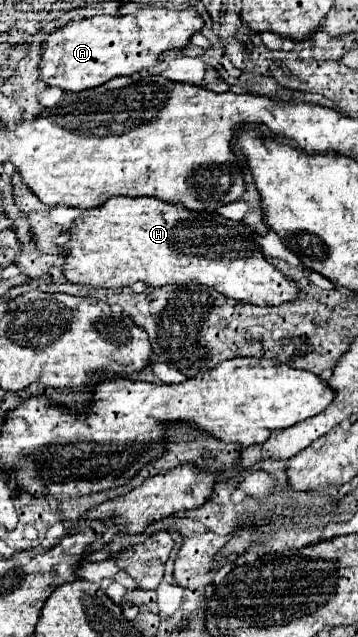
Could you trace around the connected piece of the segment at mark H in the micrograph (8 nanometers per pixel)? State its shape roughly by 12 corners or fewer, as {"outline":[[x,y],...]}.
{"outline":[[115,196],[67,230],[63,276],[205,284],[277,306],[297,284],[245,224]]}

